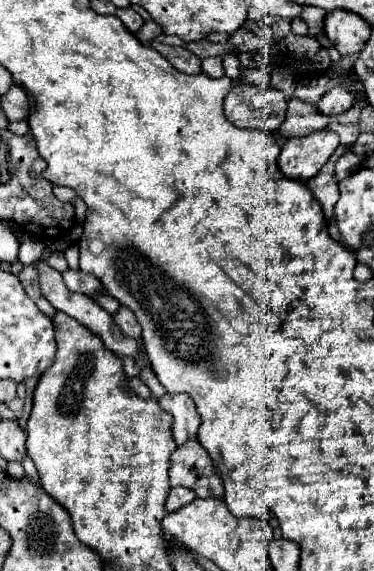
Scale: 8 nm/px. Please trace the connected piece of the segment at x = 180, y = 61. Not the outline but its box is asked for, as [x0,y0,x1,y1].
[150,40,202,74]

